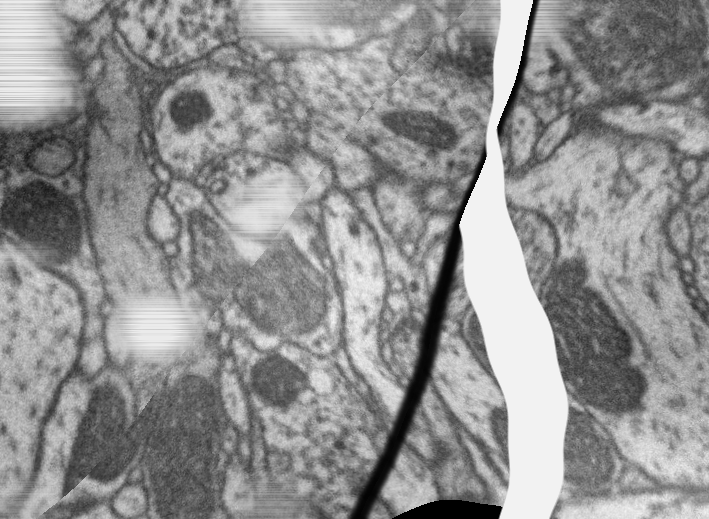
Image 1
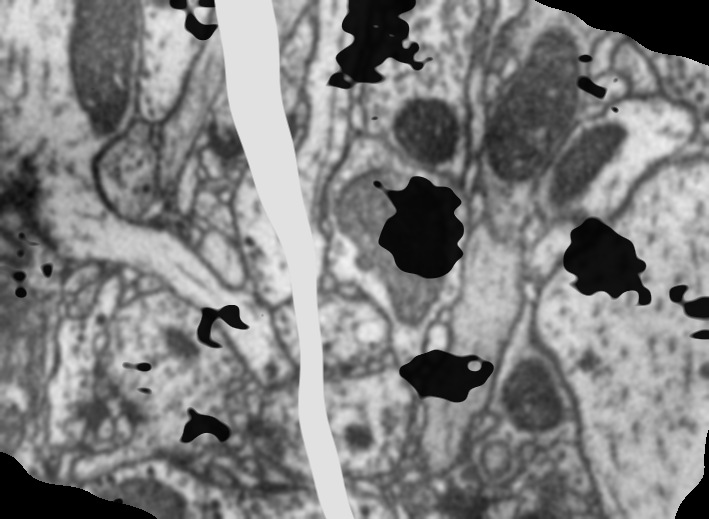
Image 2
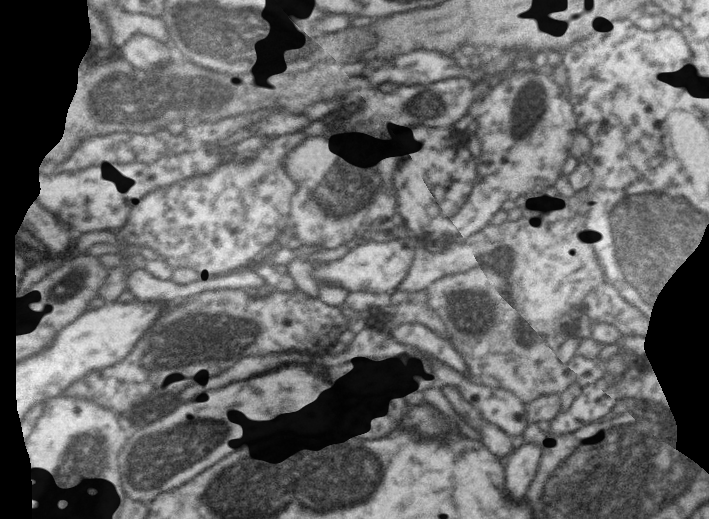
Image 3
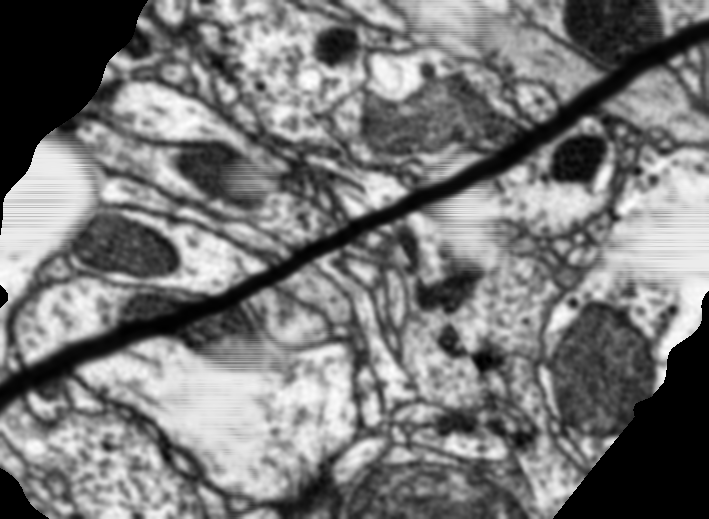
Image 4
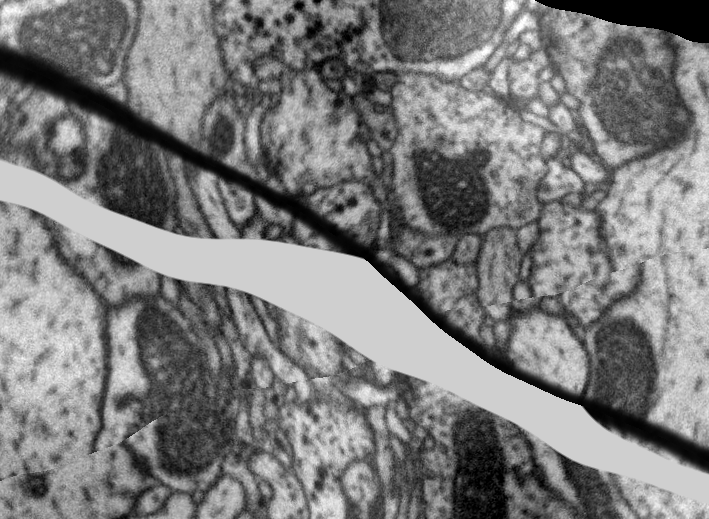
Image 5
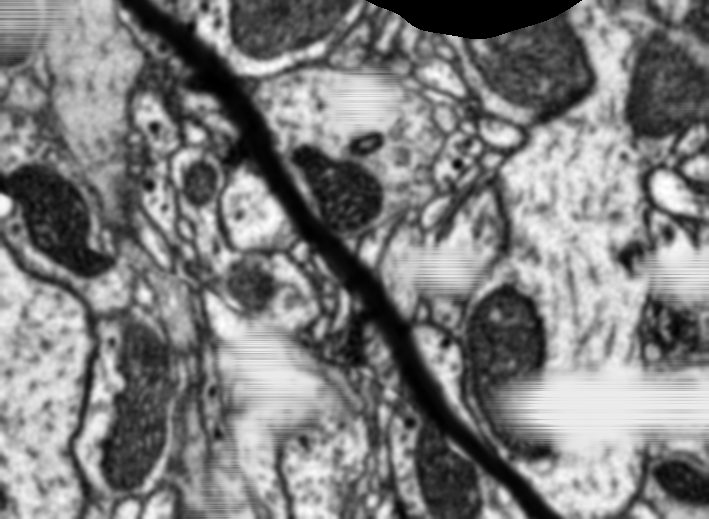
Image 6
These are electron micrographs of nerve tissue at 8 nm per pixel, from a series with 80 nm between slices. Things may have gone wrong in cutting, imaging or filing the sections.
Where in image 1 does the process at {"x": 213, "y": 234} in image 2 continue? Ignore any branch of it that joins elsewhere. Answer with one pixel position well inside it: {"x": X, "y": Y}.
{"x": 428, "y": 119}

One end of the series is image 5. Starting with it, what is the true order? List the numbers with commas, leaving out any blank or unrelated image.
5, 6, 3, 4, 1, 2

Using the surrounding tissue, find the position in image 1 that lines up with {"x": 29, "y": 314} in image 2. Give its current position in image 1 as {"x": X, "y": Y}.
{"x": 603, "y": 72}

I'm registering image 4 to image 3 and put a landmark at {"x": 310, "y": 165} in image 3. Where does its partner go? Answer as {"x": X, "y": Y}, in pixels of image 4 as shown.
{"x": 393, "y": 80}

